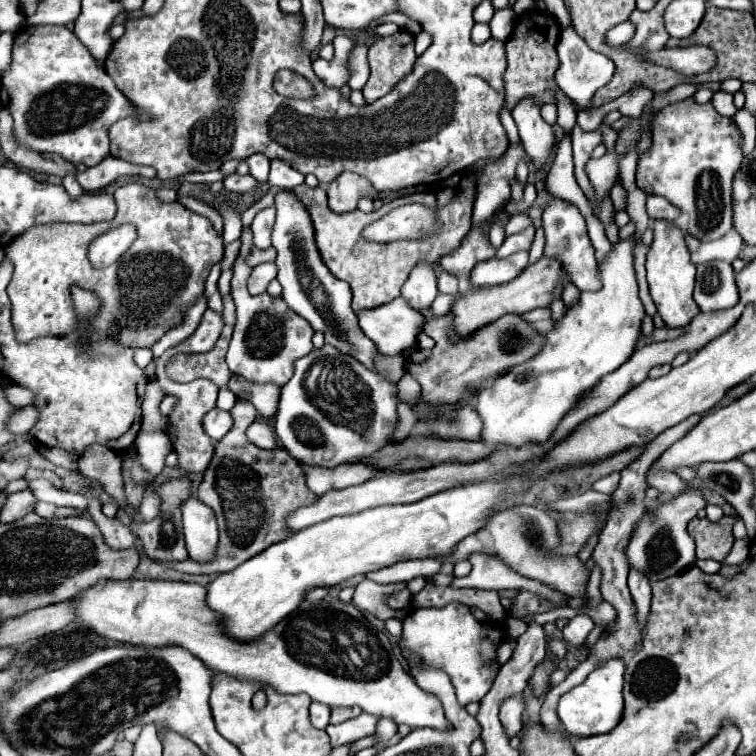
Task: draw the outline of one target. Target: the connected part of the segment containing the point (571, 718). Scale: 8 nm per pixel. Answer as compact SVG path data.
M611 659L605 665L597 667L593 673L587 675L587 679L561 695L557 715L565 727L565 731L571 737L591 737L591 735L601 735L609 733L619 721L623 713L623 671L625 665L621 659Z

